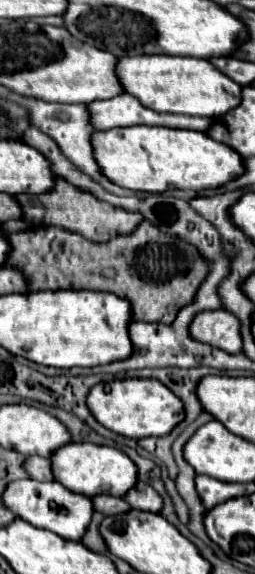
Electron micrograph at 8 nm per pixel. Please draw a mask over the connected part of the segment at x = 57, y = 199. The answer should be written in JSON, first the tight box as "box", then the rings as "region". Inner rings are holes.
{"box":[16,177,144,243],"region":[[[62,177],[56,179],[56,187],[52,193],[16,195],[16,199],[22,205],[24,221],[28,221],[32,225],[62,227],[62,229],[68,229],[72,233],[80,233],[82,237],[96,241],[96,243],[110,241],[112,237],[118,237],[118,231],[120,233],[132,233],[132,229],[136,229],[136,225],[144,219],[140,213],[132,213],[132,211],[126,211],[126,209],[120,209],[120,207],[114,207],[106,201],[96,199],[92,193],[78,189],[76,185],[64,181]],[[118,221],[120,221],[120,225],[118,225]]]}

